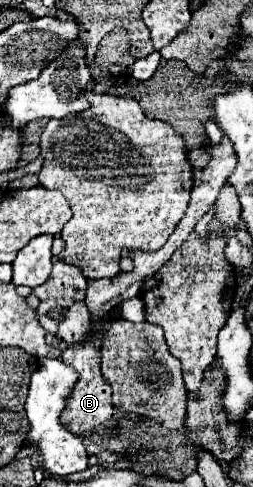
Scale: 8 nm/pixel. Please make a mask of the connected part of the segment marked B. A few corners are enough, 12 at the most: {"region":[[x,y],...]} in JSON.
{"region":[[100,343],[68,347],[76,387],[60,423],[78,437],[112,417],[112,389],[100,373]]}

